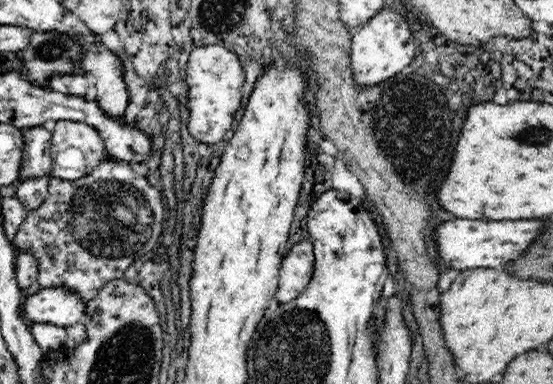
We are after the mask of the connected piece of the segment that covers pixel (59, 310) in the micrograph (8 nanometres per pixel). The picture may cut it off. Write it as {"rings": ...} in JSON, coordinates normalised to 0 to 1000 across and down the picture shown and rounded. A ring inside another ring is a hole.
{"rings":[[[74,750],[63,766],[45,766],[38,810],[60,844],[92,844],[121,857],[146,836],[154,820],[156,794],[157,786],[127,750]]]}

